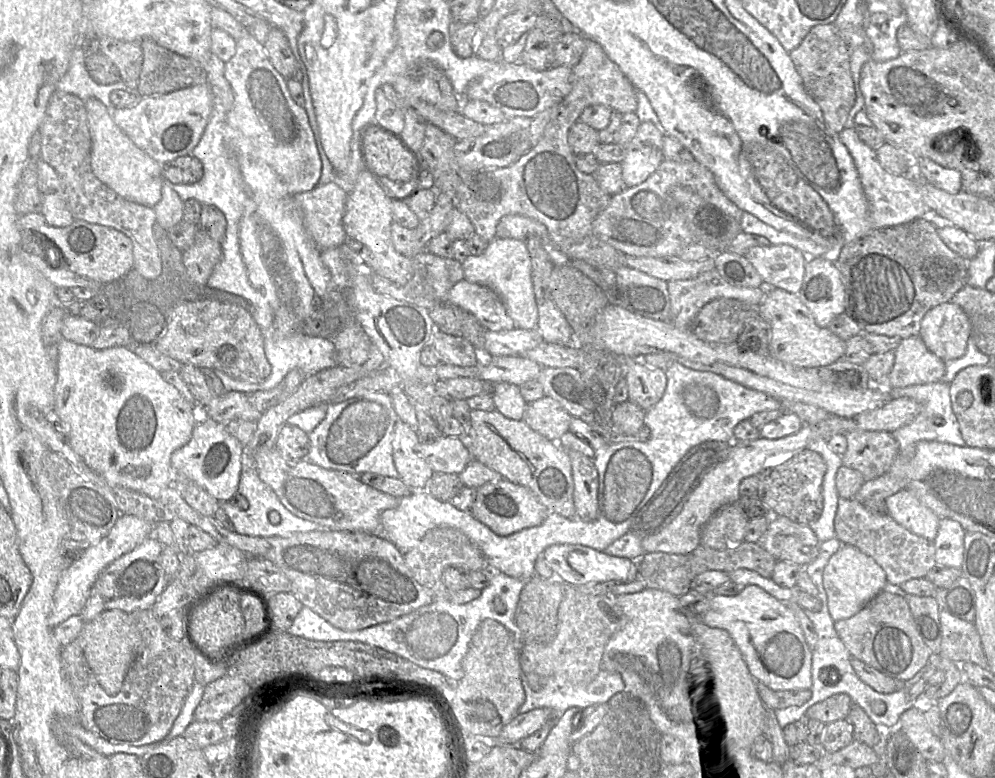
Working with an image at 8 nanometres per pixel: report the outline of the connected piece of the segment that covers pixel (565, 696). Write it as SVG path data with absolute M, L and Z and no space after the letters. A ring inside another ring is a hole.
M521 669L521 682L525 691L525 701L518 710L518 714L525 713L537 708L549 708L555 715L561 715L568 708L580 707L582 709L594 704L608 703L610 698L625 688L620 673L601 669L595 679L586 686L573 685L561 677L551 677L548 683L540 690L534 691L530 688Z

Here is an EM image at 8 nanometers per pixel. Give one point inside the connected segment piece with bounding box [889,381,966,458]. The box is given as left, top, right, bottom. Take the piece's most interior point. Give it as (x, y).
(936, 421)

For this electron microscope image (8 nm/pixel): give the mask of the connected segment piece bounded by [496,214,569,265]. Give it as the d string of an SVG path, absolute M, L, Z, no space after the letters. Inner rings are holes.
M513 214L504 216L497 225L497 238L526 240L531 236L541 240L554 265L569 264L564 254L552 245L546 227L540 222L524 215Z

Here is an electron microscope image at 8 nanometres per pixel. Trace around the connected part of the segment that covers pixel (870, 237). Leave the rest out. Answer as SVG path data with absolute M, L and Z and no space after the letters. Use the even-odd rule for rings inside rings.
M928 217L898 226L872 229L865 237L846 245L836 261L846 291L844 313L860 326L861 334L901 339L917 336L925 314L940 304L951 302L953 296L967 285L969 261L942 241L938 228Z

